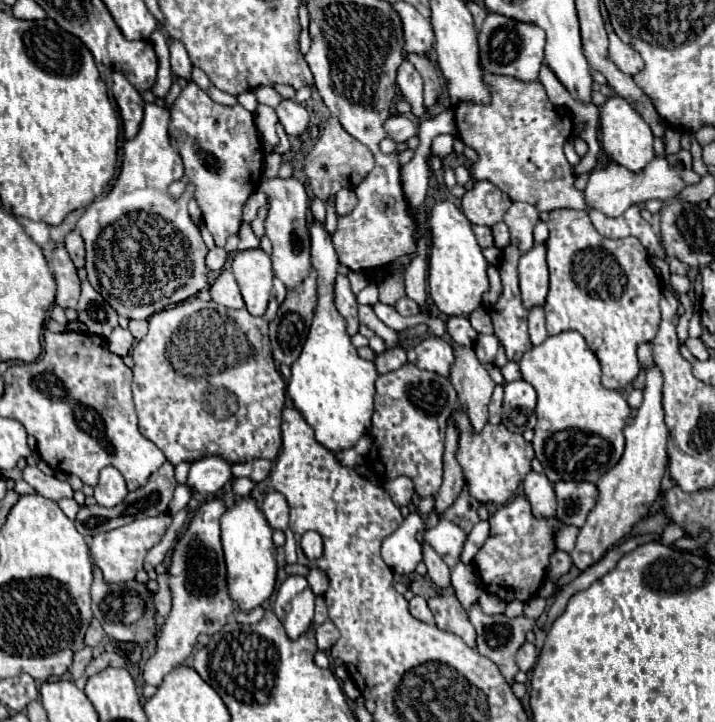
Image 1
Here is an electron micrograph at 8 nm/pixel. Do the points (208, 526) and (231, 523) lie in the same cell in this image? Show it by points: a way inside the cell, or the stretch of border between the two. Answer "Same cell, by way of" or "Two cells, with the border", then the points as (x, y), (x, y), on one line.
Two cells, with the border (229, 506), (229, 510), (226, 510), (226, 513), (220, 518), (220, 526), (223, 557), (227, 574), (227, 589), (234, 603)

